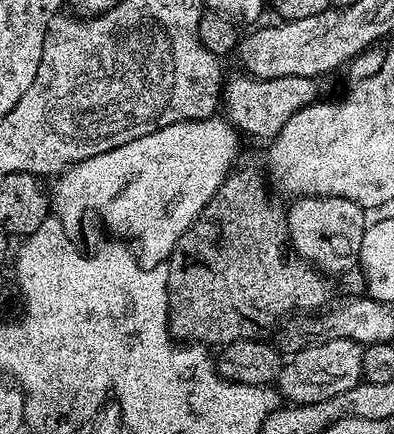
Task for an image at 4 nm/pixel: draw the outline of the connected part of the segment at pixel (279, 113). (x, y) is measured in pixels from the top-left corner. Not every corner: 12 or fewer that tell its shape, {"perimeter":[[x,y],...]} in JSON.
{"perimeter":[[316,76],[223,84],[238,133],[272,141],[291,114],[318,103]]}

